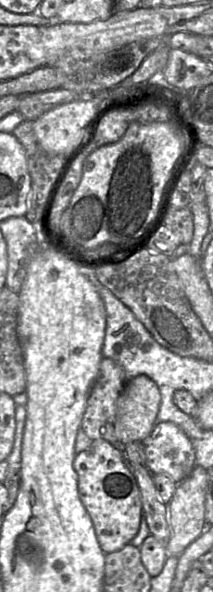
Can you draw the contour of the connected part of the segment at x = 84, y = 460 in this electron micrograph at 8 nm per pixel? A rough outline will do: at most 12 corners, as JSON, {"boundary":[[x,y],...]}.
{"boundary":[[123,448],[76,454],[79,497],[102,551],[131,544],[143,508]]}

